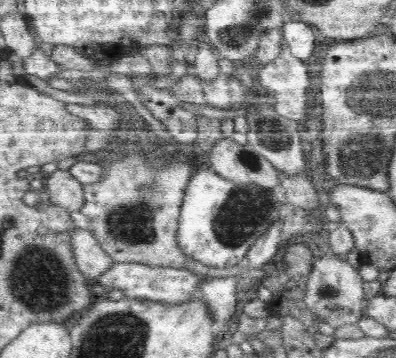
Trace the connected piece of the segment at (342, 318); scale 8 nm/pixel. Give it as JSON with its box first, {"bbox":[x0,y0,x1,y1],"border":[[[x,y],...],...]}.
{"bbox":[304,255,366,330],"border":[[[322,255],[312,265],[308,280],[305,282],[304,303],[317,318],[317,322],[326,323],[336,330],[344,324],[357,324],[362,317],[362,308],[366,307],[364,280],[356,268],[340,256]]]}

